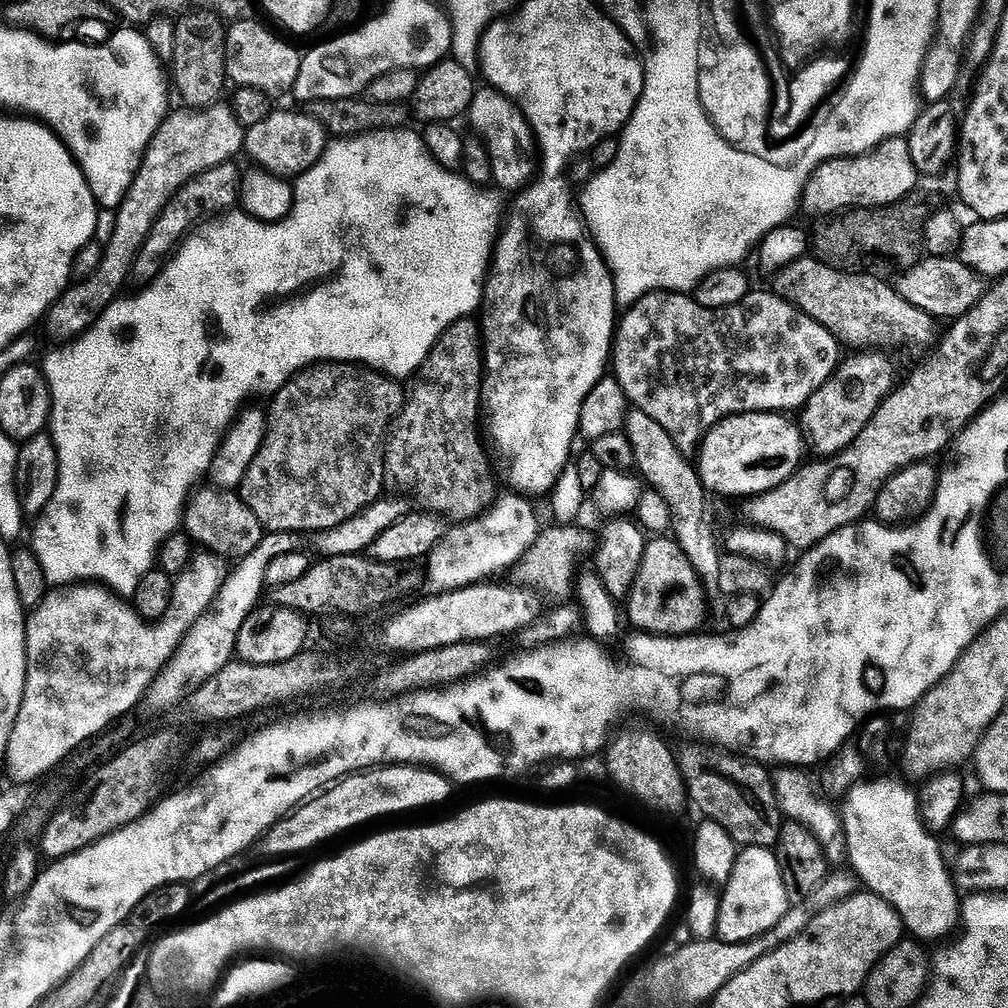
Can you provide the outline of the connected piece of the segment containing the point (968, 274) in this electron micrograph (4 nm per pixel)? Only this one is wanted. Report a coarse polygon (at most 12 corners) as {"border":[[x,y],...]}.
{"border":[[929,255],[899,277],[902,299],[951,322],[988,291],[976,268]]}

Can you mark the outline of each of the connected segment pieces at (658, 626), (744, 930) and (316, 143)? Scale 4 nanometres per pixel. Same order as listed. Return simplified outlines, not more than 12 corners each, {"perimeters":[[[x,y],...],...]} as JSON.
{"perimeters":[[[674,538],[649,539],[626,601],[653,636],[703,629],[706,593]],[[744,848],[719,899],[717,933],[746,944],[790,907],[779,855]],[[269,111],[244,152],[271,176],[298,178],[330,135],[299,112]]]}

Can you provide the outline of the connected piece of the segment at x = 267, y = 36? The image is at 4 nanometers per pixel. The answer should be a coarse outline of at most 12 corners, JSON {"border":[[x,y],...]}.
{"border":[[241,18],[225,74],[269,98],[296,87],[301,49]]}

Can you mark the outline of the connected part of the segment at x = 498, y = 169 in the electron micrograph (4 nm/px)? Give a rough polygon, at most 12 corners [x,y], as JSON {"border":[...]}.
{"border":[[484,86],[466,120],[492,184],[519,193],[538,145],[519,108]]}

